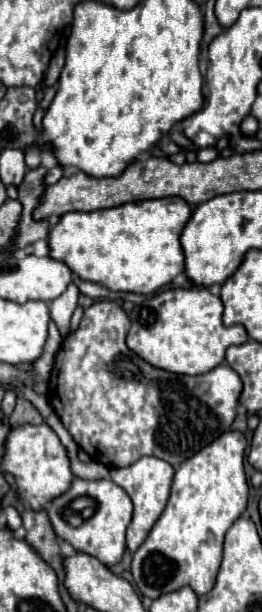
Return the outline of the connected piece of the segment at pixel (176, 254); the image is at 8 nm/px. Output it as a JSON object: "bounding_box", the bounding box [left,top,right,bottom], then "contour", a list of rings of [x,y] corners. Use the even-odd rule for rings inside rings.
{"bounding_box":[49,197,193,295],"contour":[[[179,197],[125,203],[89,213],[73,211],[63,215],[49,231],[49,255],[63,261],[81,279],[99,283],[111,291],[149,295],[169,285],[185,269],[179,237],[191,211],[193,207]]]}

